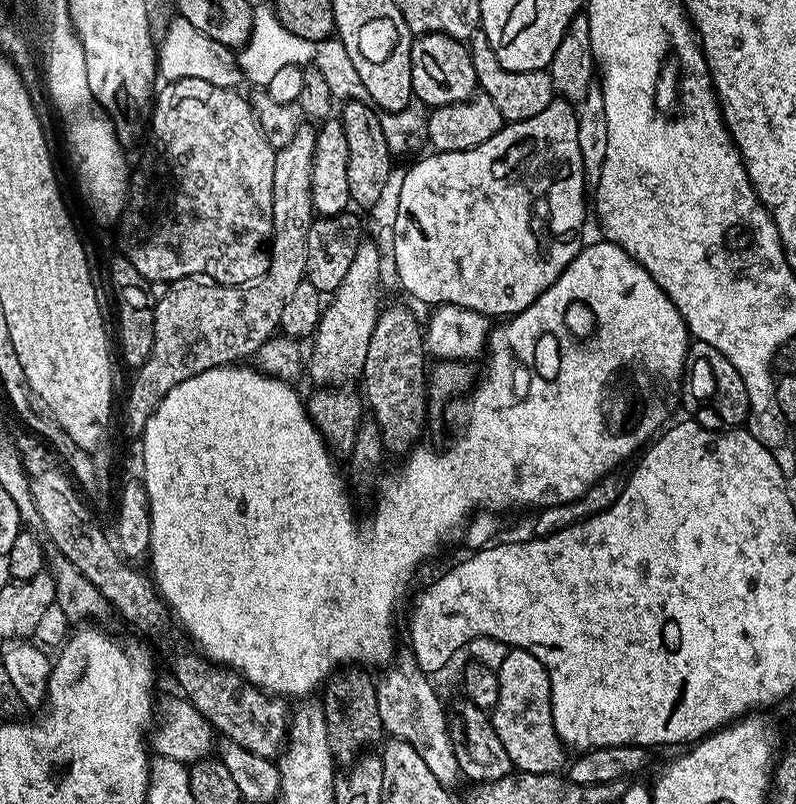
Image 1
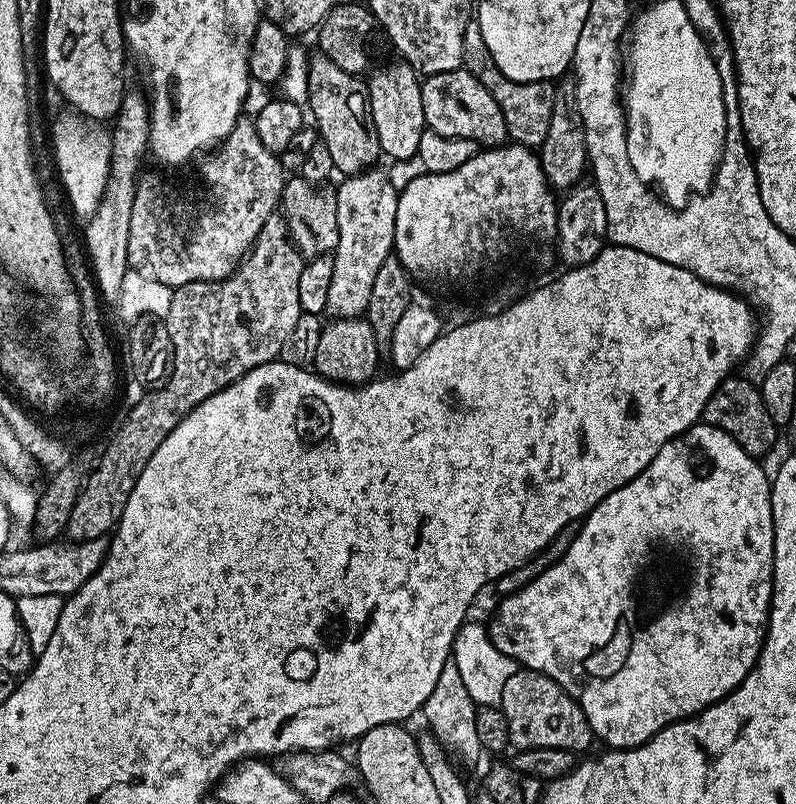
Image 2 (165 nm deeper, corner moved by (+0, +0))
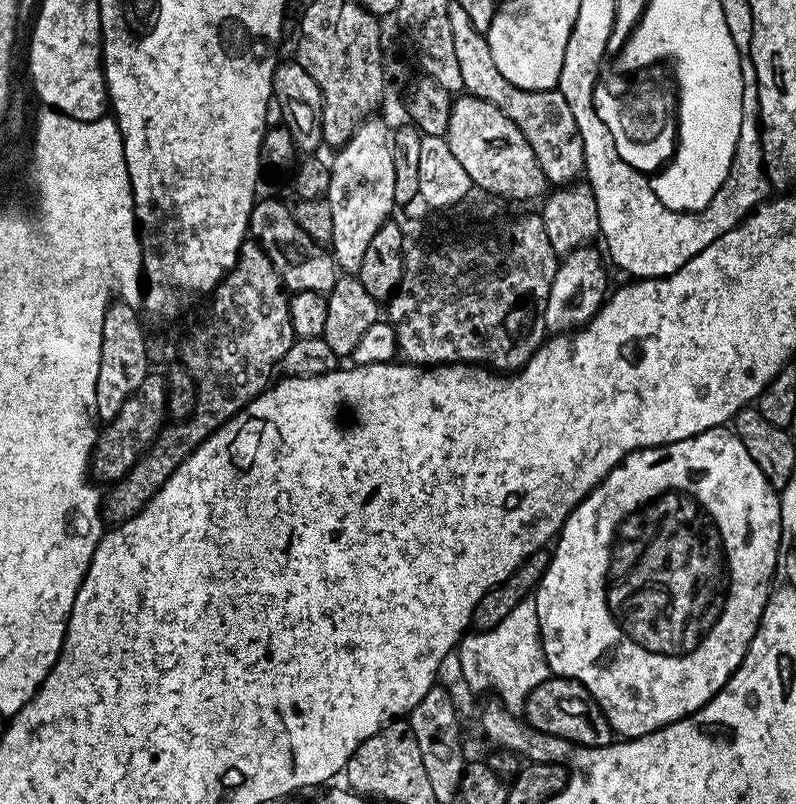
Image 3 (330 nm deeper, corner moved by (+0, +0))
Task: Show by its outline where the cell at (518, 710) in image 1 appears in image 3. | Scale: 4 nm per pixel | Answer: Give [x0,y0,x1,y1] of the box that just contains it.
[522,678,614,748]

